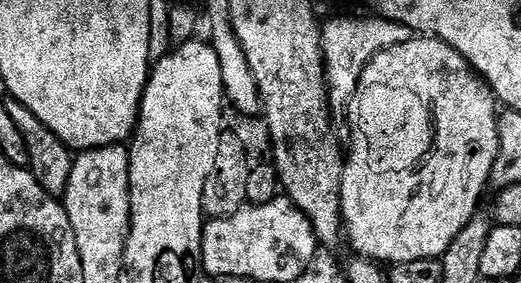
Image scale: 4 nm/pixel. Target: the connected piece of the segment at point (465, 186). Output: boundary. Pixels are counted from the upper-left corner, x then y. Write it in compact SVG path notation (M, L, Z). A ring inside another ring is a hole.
M417 35L401 45L382 50L362 70L357 90L351 98L351 103L346 109L348 124L352 127L352 149L349 147L344 162L342 174L342 194L340 195L340 215L343 220L342 228L346 233L346 244L353 248L357 257L373 262L379 262L384 266L406 264L416 262L419 259L434 259L443 257L447 248L458 238L458 234L477 215L480 199L484 196L484 187L489 187L492 178L492 167L498 158L498 146L500 135L498 134L498 101L487 80L480 76L458 54L454 46L450 46L441 40L435 40L432 36Z

